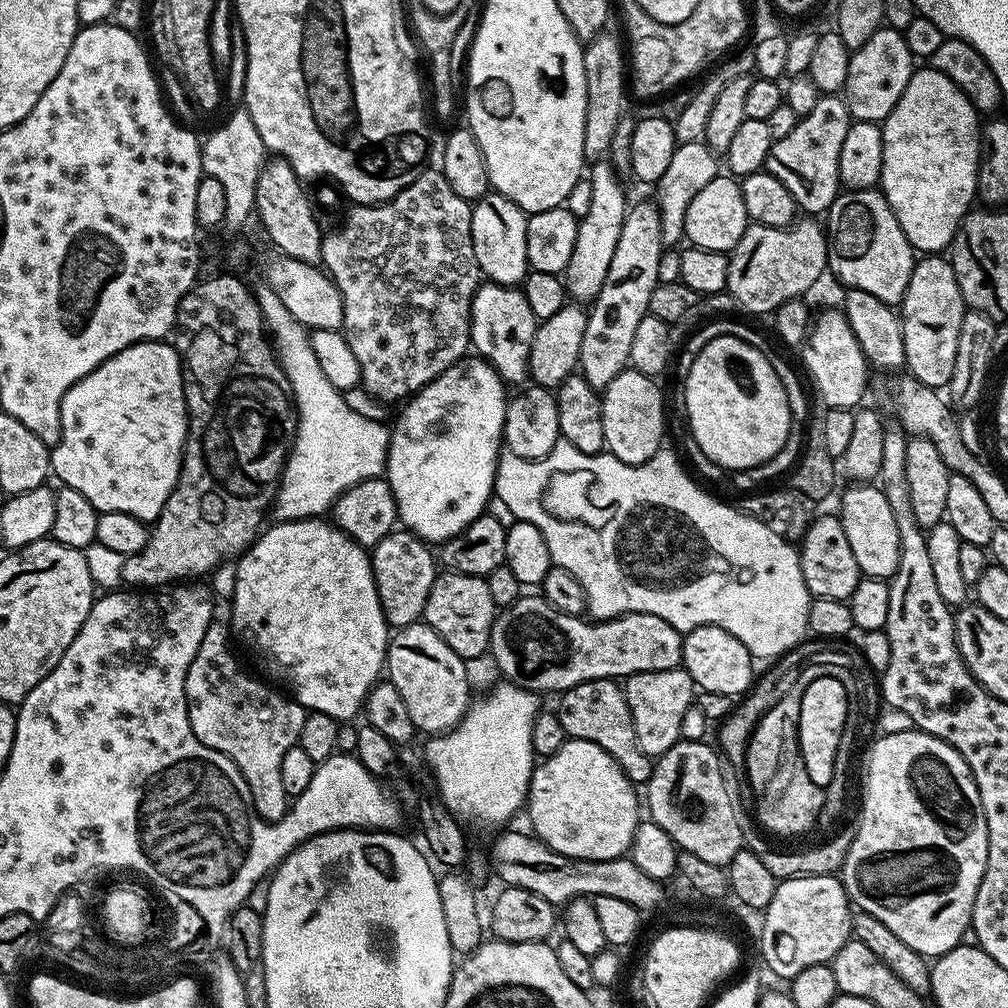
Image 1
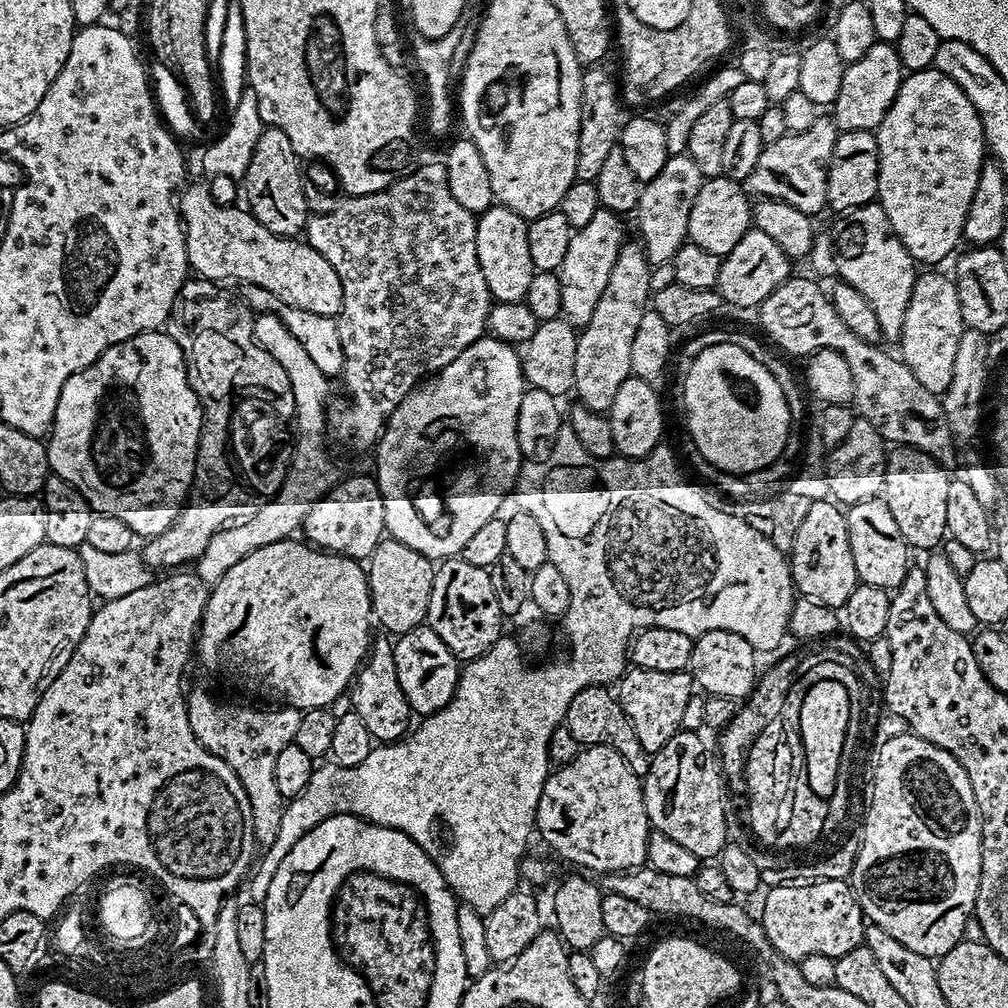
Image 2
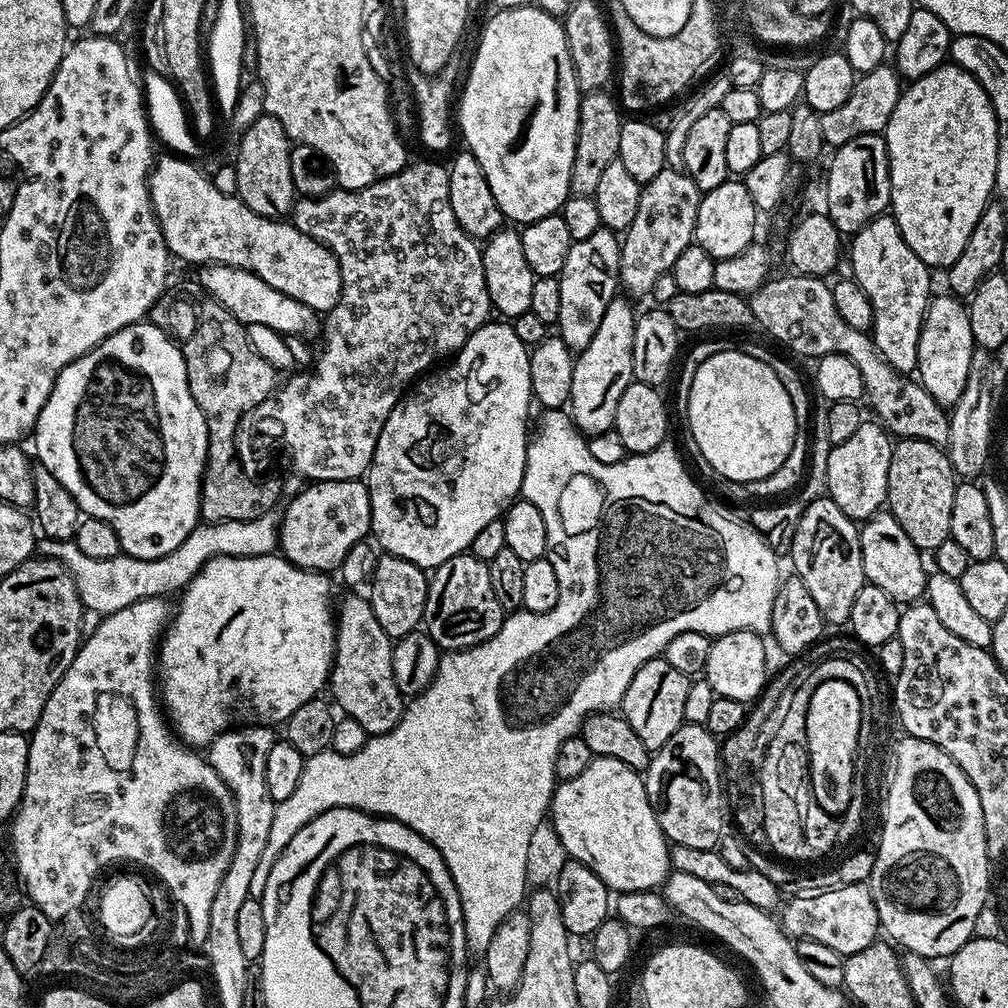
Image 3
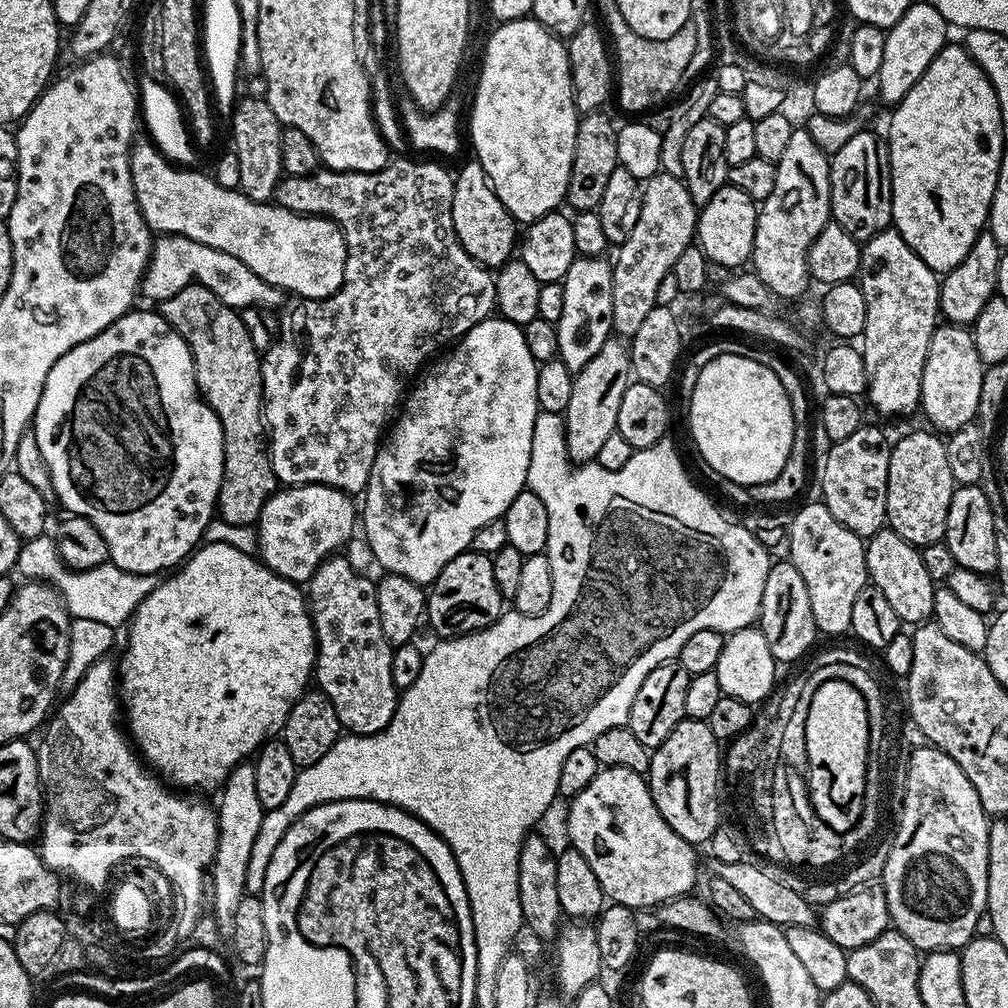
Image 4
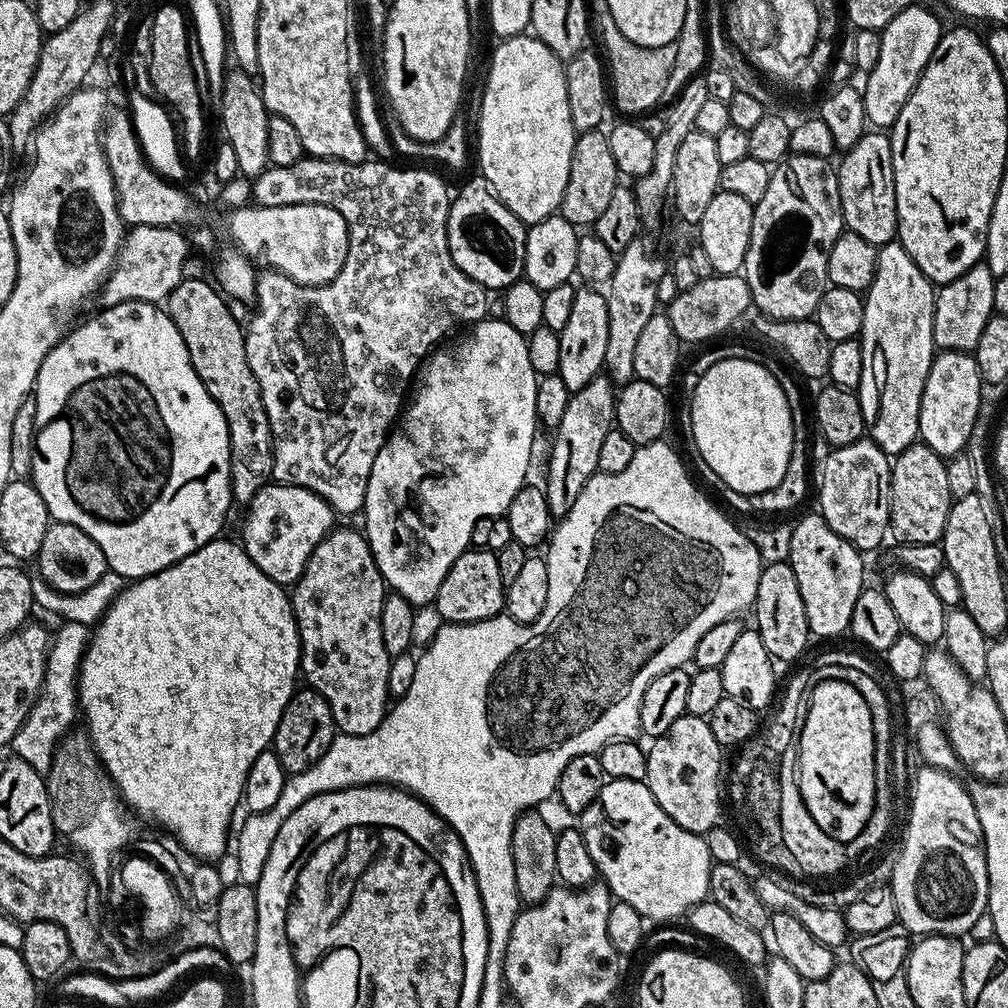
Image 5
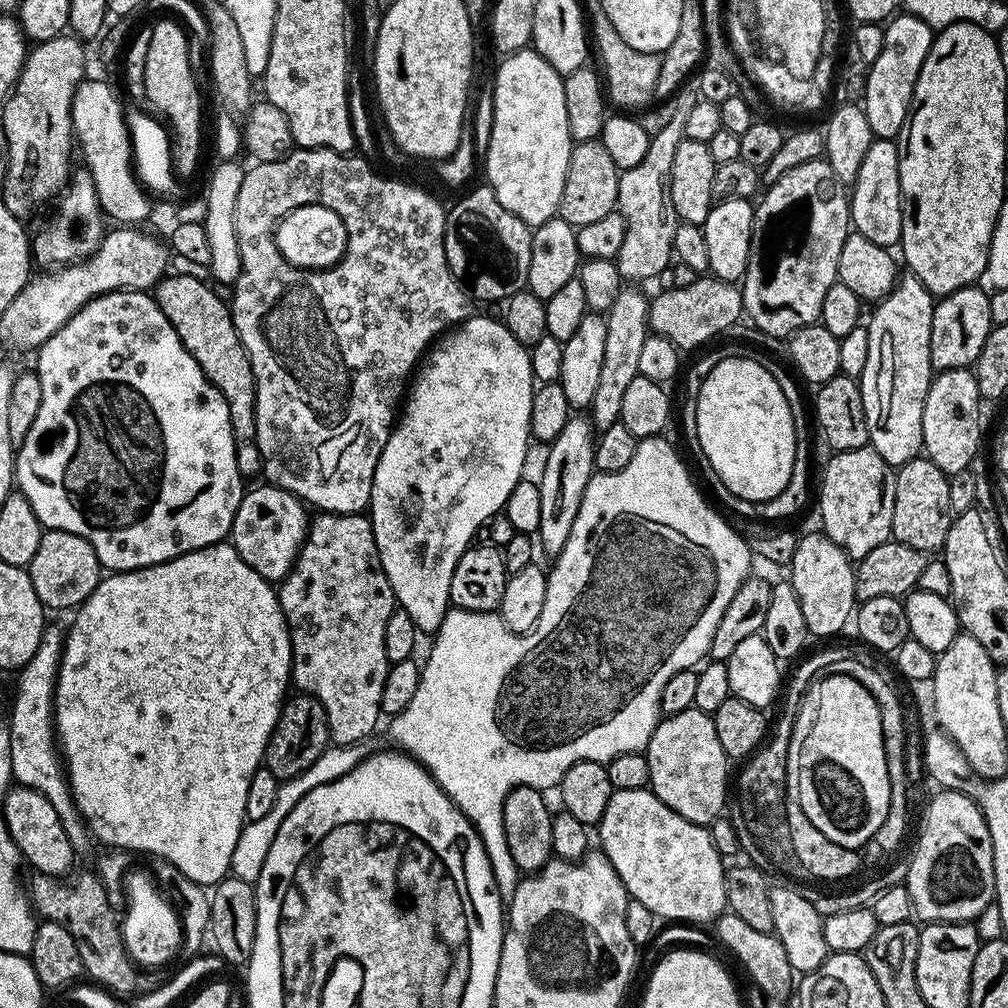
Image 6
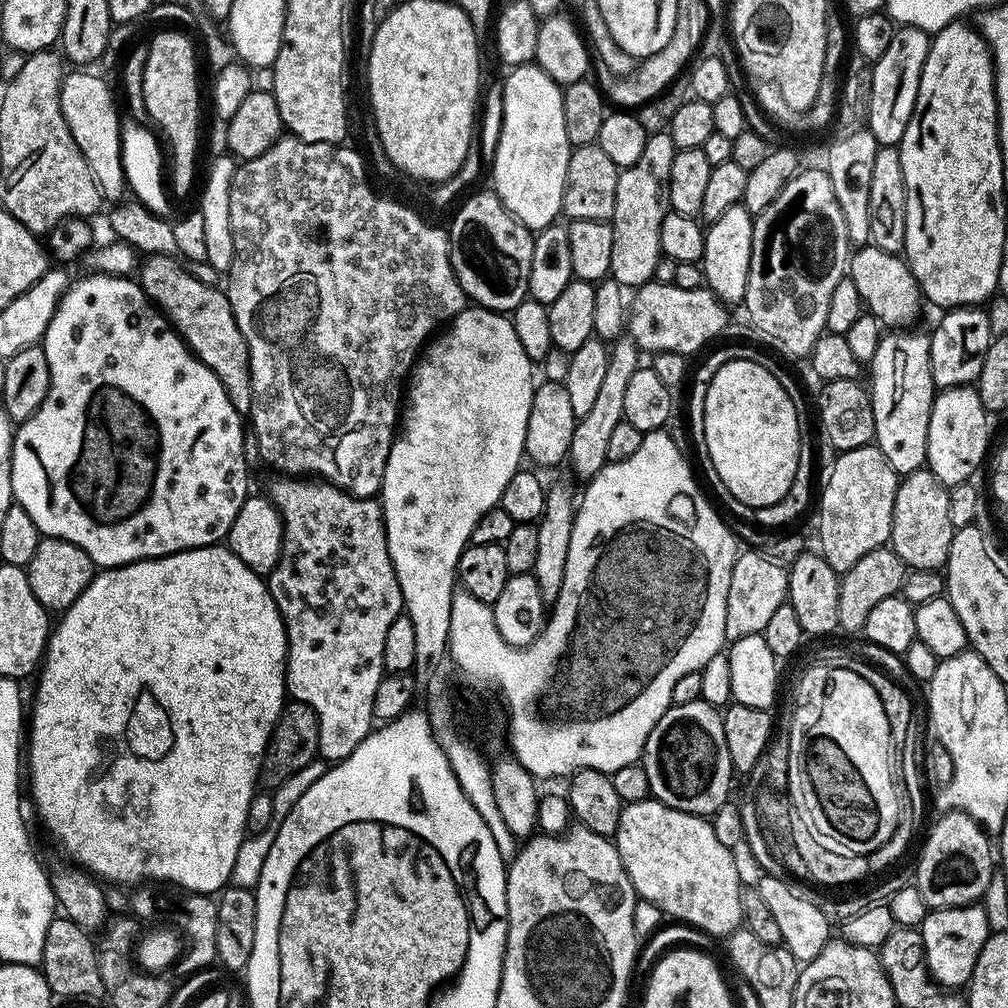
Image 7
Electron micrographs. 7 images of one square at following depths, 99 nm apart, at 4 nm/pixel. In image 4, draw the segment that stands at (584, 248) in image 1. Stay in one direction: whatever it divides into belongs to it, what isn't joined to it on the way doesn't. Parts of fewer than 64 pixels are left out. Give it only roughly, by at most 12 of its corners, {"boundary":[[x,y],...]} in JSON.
{"boundary":[[612,265],[564,275],[558,358],[573,374],[613,335]]}

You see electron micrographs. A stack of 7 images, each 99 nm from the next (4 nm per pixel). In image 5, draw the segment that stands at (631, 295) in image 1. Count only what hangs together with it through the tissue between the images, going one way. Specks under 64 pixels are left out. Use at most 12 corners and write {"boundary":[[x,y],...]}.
{"boundary":[[601,374],[569,395],[554,429],[548,481],[553,517],[596,475],[614,427],[616,393]]}

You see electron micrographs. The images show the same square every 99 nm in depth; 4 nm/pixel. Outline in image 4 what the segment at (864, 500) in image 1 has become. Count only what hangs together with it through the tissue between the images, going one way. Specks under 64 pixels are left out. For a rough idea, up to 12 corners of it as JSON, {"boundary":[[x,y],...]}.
{"boundary":[[885,526],[866,544],[871,587],[908,626],[932,616],[921,549]]}

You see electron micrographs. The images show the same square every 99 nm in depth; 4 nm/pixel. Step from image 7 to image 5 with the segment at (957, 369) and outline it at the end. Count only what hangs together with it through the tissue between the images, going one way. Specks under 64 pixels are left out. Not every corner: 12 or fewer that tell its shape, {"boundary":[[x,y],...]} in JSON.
{"boundary":[[981,262],[939,285],[932,341],[976,349],[994,315],[995,281]]}

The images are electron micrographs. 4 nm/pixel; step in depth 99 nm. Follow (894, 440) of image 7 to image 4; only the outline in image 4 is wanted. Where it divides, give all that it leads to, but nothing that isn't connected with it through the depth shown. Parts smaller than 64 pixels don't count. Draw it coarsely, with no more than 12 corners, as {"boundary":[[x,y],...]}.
{"boundary":[[895,227],[863,241],[866,400],[917,411],[940,280]]}

